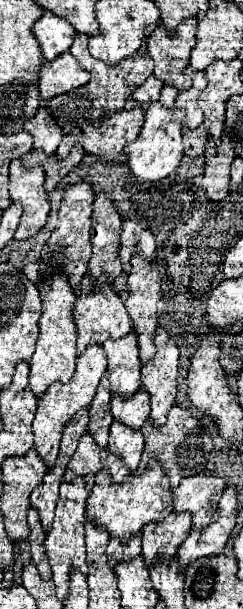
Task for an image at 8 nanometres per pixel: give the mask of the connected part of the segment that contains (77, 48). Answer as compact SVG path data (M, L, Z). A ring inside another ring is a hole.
M85 34L75 36L75 42L69 48L69 52L91 74L91 80L85 86L79 86L71 92L65 92L61 96L53 96L53 98L41 102L51 112L51 116L55 118L59 128L63 130L63 134L73 134L85 122L93 122L97 118L111 116L111 114L123 110L123 104L133 94L133 90L137 86L141 86L153 74L153 62L151 62L149 54L133 54L131 58L127 58L127 62L119 62L119 66L107 66L105 62L91 58L89 50L87 50L87 36Z

